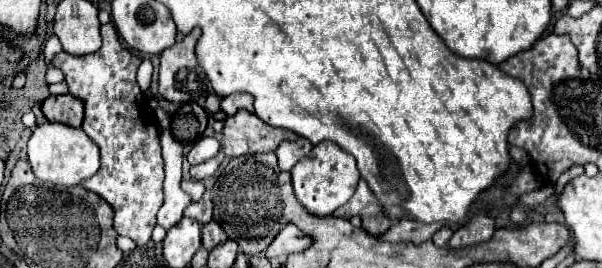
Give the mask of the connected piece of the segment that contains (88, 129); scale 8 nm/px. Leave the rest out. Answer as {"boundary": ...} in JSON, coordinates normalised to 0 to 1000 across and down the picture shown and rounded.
{"boundary":[[[184,82],[168,97],[168,142],[171,142],[171,164],[161,194],[135,201],[135,209],[121,209],[115,194],[98,194],[88,224],[88,239],[95,254],[101,254],[101,269],[108,276],[115,351],[138,373],[141,440],[138,440],[135,478],[141,485],[145,507],[154,515],[154,530],[161,530],[164,560],[168,560],[164,642],[158,657],[138,672],[135,694],[164,724],[168,739],[174,739],[181,754],[181,769],[191,791],[188,843],[201,881],[214,881],[228,918],[241,918],[251,888],[251,858],[257,851],[257,799],[271,761],[271,590],[267,590],[267,545],[264,545],[264,478],[261,478],[254,403],[248,396],[241,351],[234,343],[234,328],[224,299],[224,269],[228,269],[234,216],[221,187],[214,187],[201,164],[201,142]]]}

